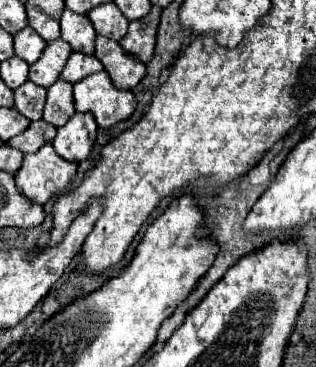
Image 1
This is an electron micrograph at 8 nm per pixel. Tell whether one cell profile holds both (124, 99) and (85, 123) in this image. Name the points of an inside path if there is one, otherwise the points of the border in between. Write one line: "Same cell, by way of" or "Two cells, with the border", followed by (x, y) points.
Two cells, with the border (76, 113), (91, 112), (94, 115), (94, 118), (96, 119), (96, 122), (98, 123), (99, 127)

